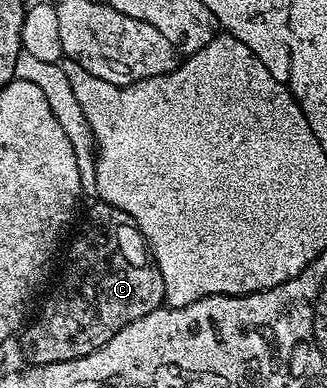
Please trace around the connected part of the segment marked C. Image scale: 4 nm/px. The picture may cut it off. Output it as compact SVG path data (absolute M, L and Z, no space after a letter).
M94 202L89 208L89 221L85 229L73 240L73 249L69 252L69 265L57 284L57 292L49 296L49 305L41 312L41 317L32 324L26 323L19 333L21 348L33 364L54 364L67 362L75 358L90 356L99 350L123 326L151 314L165 304L163 274L154 264L145 235L130 221L126 212L118 212L107 203Z

